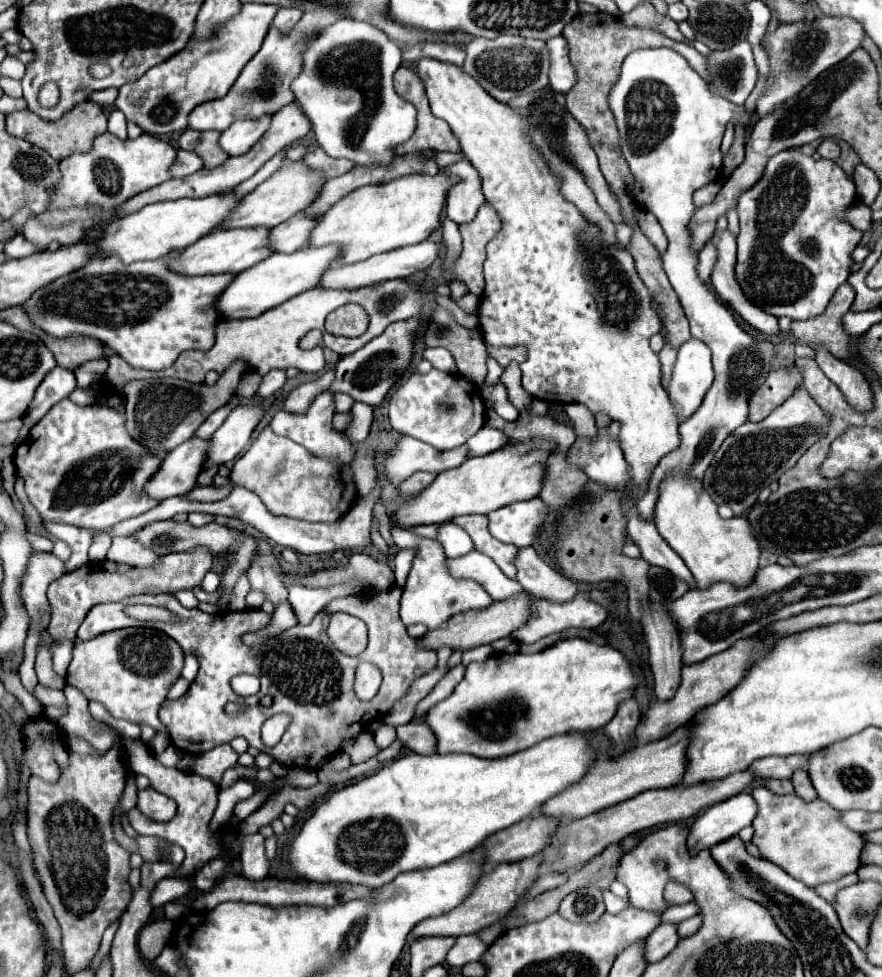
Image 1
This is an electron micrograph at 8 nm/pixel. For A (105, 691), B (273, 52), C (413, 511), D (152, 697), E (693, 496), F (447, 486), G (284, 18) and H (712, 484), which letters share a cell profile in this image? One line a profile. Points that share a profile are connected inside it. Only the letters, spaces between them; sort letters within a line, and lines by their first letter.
A D
B
C F
E
G
H

